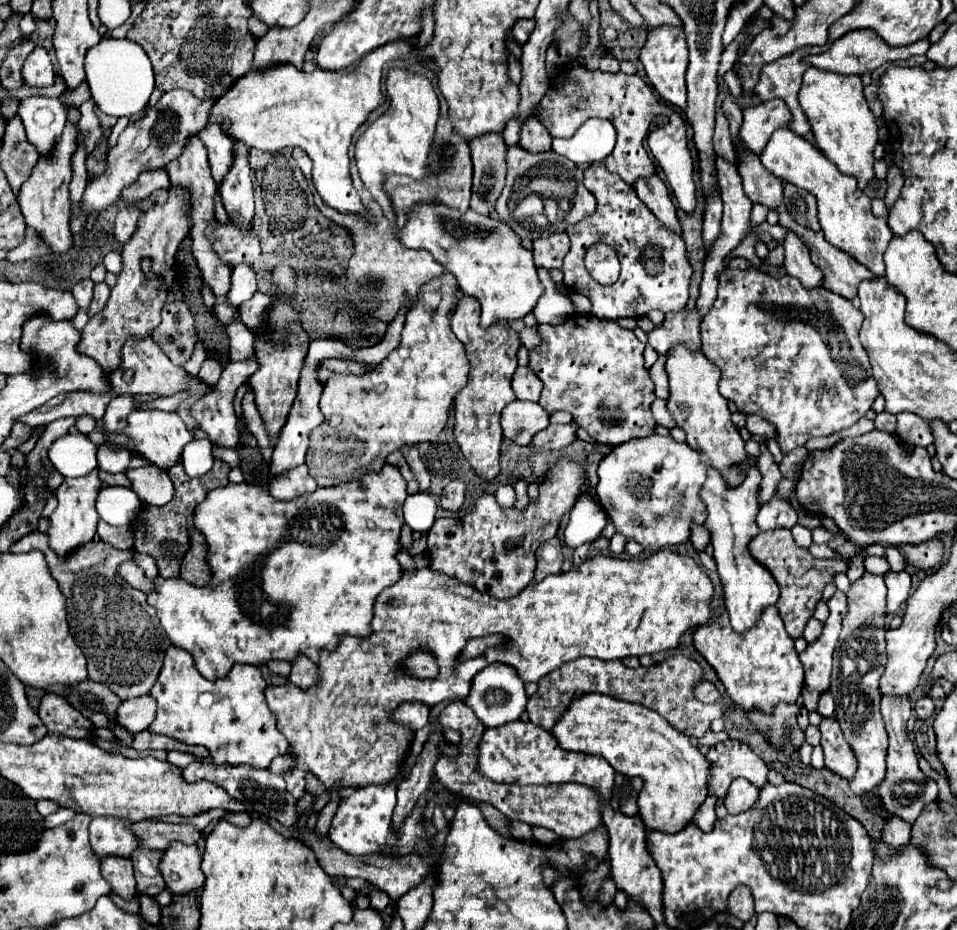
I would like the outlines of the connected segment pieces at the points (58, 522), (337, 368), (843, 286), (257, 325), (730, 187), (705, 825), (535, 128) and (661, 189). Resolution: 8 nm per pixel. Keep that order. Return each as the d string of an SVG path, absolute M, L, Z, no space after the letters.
M96 467L92 473L84 475L84 477L64 477L62 485L56 489L58 495L58 507L56 511L50 515L50 547L58 553L58 555L68 555L68 551L76 549L78 545L90 541L96 535L96 525L100 521L98 513L96 513L96 497L102 489L102 481L98 477L100 469Z
M328 359L328 361L324 361L324 371L320 371L320 381L326 383L330 373L344 373L344 371L358 373L362 369L368 369L368 367L360 365L360 363L354 363L354 361L338 361L338 359L332 361L332 359Z
M782 209L782 213L780 213L780 225L798 233L798 237L810 249L812 263L824 275L822 283L828 289L836 291L838 295L844 295L844 297L852 299L856 295L856 287L858 287L860 279L870 279L874 275L868 267L858 263L854 257L850 257L844 251L832 247L824 239L822 231L812 231L812 229L800 227L796 221L792 221L786 209Z
M256 291L250 301L240 305L240 309L238 309L240 317L242 317L242 321L248 325L248 329L252 333L262 333L262 329L264 329L262 319L264 319L264 313L270 307L270 303L272 303L270 295L264 295L264 293Z
M716 157L716 175L718 175L718 185L720 185L720 193L722 193L722 201L724 201L724 215L722 215L722 231L718 235L718 239L712 243L710 253L704 261L704 279L700 285L700 297L698 297L698 309L700 315L706 315L706 311L710 309L710 305L716 299L716 289L718 289L718 277L724 271L724 259L752 233L752 223L750 223L750 213L752 213L752 201L746 197L744 189L742 189L742 177L738 175L738 169L732 167L732 163L728 163L726 159Z
M706 797L706 801L700 805L700 811L696 815L696 825L702 829L702 831L712 831L714 823L716 823L716 799L710 799Z
M530 117L524 125L522 125L522 133L520 133L520 147L526 151L534 151L534 153L542 153L548 151L552 145L552 137L546 131L546 127L542 125L542 121L538 117Z
M652 173L650 177L640 177L634 183L634 191L636 195L642 199L644 205L650 207L650 211L668 227L672 227L672 231L682 231L676 219L676 207L670 199L668 187L664 185L664 181L658 177L658 173Z

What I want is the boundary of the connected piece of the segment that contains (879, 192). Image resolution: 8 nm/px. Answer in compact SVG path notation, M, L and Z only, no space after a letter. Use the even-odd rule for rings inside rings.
M872 179L872 181L866 185L864 193L866 193L868 197L884 197L884 195L886 195L886 181Z

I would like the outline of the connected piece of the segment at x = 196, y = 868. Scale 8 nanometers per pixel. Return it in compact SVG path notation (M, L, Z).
M180 841L170 843L162 851L160 873L166 883L166 891L172 895L190 893L204 885L204 873L200 871L200 853L196 845L184 845Z

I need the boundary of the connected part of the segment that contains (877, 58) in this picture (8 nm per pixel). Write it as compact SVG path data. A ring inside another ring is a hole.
M856 29L856 31L848 31L846 35L842 35L838 41L834 41L826 51L816 53L816 55L806 55L802 61L806 65L824 69L824 71L832 71L832 73L840 73L840 75L862 75L864 71L872 71L876 67L880 67L886 61L898 61L898 59L908 59L912 55L926 55L930 47L928 39L920 39L920 43L912 43L908 47L890 47L884 43L884 39L880 39L880 35L874 29Z

